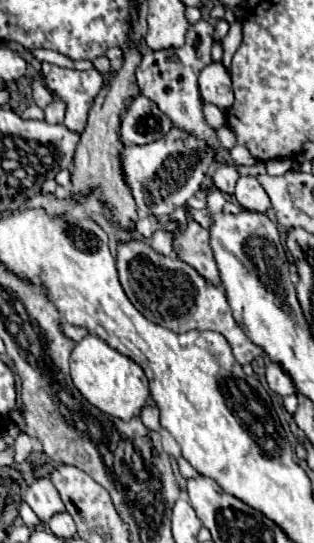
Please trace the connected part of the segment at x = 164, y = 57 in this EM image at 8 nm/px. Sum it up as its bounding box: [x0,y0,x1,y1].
[136,19,234,165]

